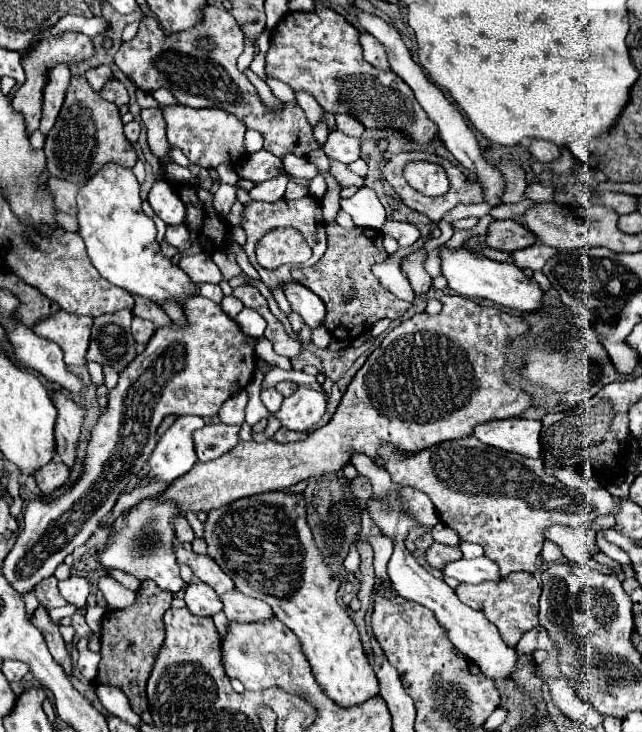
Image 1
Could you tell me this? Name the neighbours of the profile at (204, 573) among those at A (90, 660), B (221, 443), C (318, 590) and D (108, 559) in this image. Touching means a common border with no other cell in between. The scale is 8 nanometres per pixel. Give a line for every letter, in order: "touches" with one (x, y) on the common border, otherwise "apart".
A: apart
B: apart
C: touches (223, 570)
D: touches (174, 553)

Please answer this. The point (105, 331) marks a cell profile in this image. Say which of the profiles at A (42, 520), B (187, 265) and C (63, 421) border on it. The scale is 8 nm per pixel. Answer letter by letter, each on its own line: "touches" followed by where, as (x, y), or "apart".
A: touches (129, 364)
B: apart
C: apart

